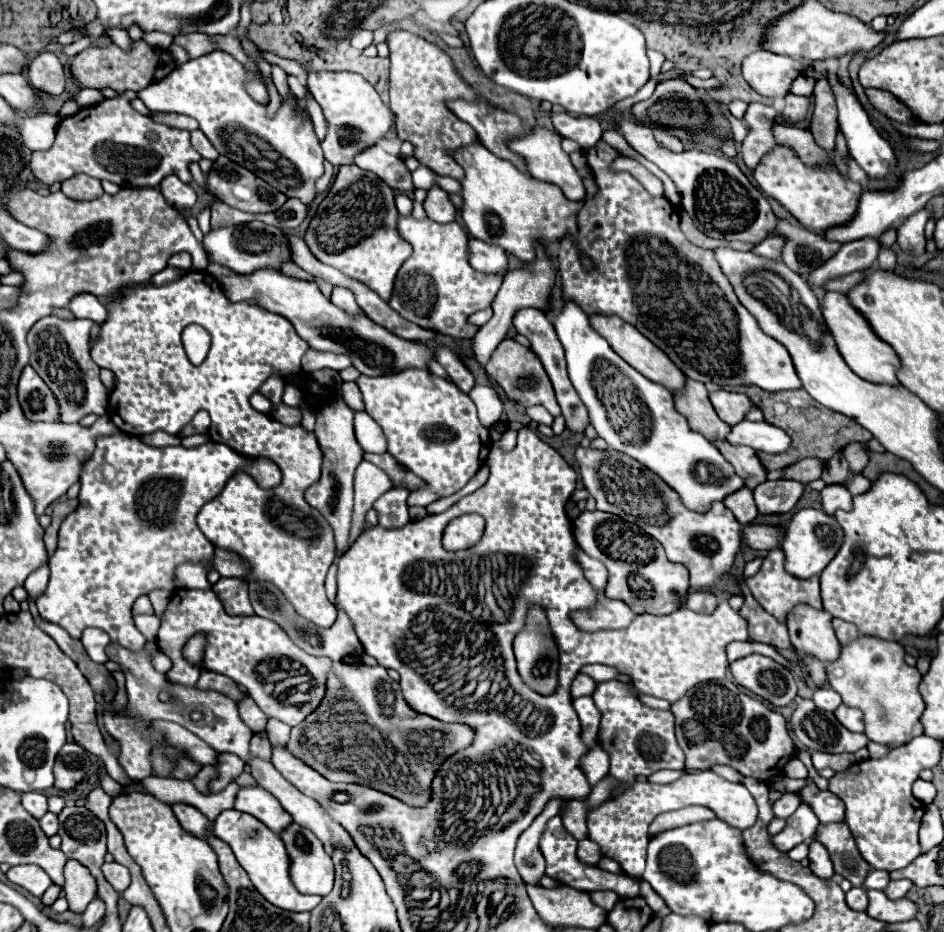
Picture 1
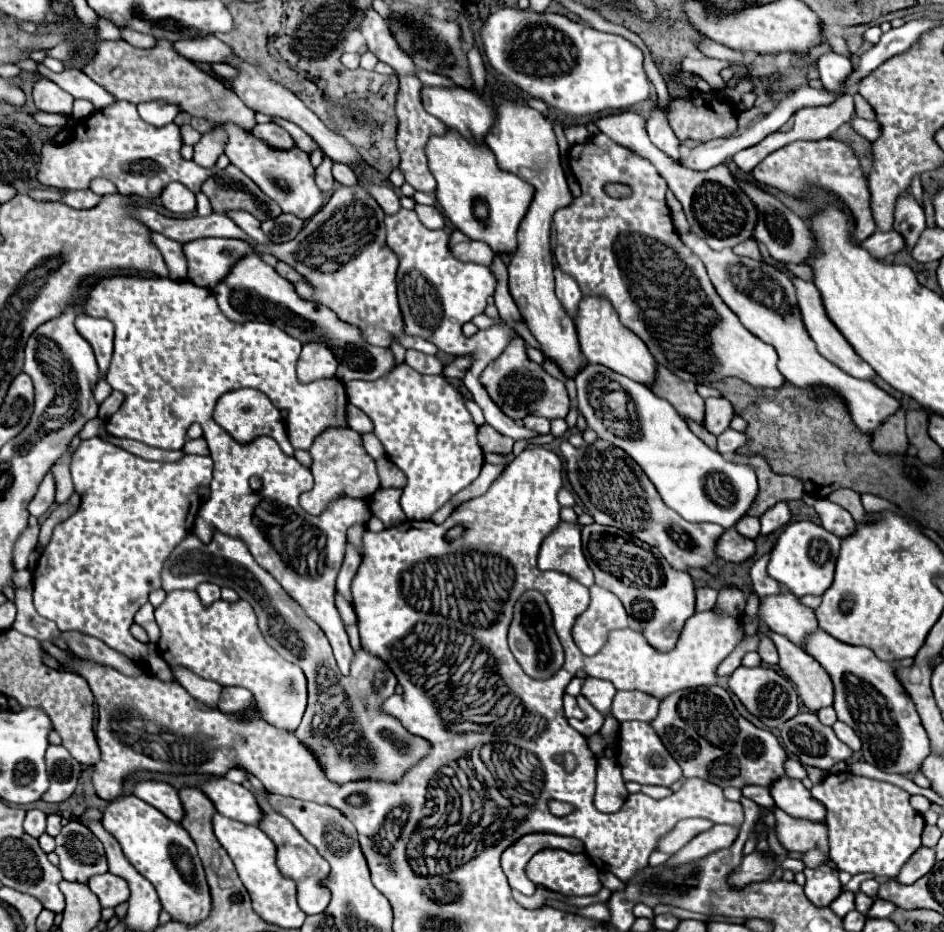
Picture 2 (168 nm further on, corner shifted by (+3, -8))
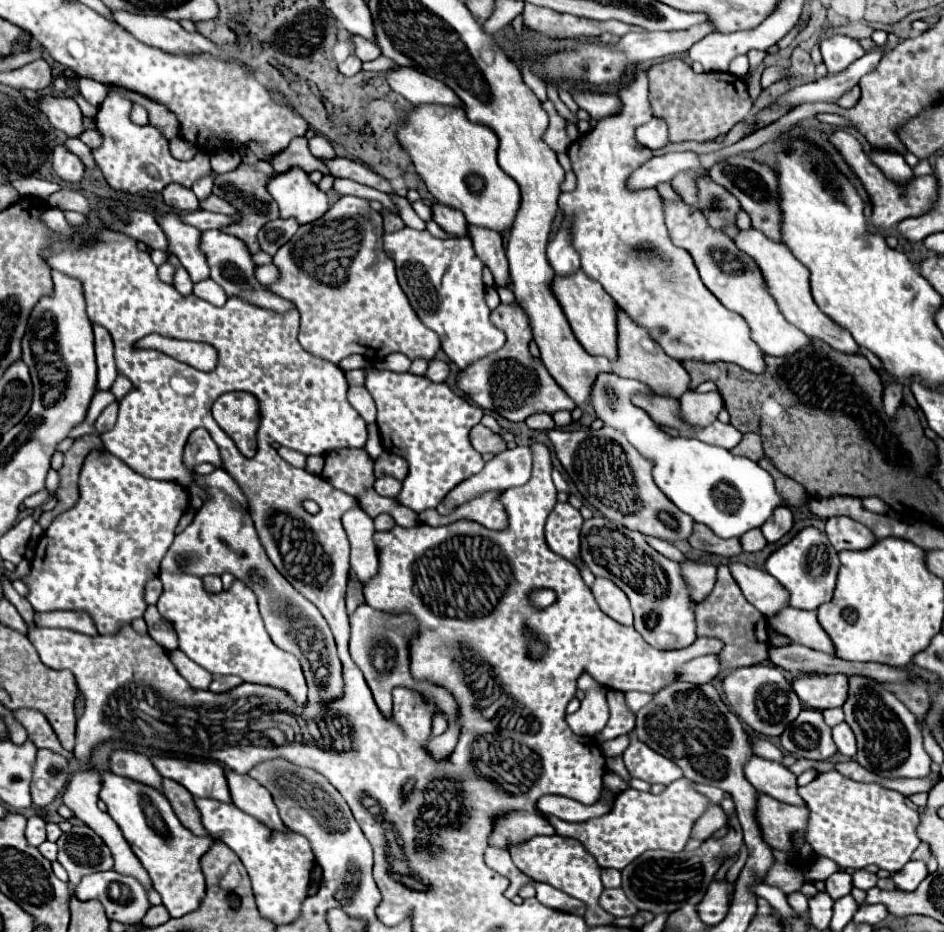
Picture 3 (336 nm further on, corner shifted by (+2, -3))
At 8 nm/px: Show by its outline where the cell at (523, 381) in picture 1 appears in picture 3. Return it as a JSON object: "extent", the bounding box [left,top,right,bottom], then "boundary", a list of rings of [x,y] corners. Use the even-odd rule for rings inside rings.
{"extent":[458,303,576,421],"boundary":[[[518,303],[514,305],[498,305],[490,319],[496,327],[500,327],[506,333],[506,343],[500,351],[472,363],[468,369],[460,371],[458,375],[458,387],[470,395],[474,403],[478,403],[482,409],[488,409],[492,413],[498,413],[510,421],[524,421],[528,415],[534,413],[556,413],[560,409],[572,411],[576,403],[566,395],[564,389],[552,379],[548,369],[542,365],[540,359],[534,359],[528,351],[528,343],[532,339],[530,323],[526,313]]]}

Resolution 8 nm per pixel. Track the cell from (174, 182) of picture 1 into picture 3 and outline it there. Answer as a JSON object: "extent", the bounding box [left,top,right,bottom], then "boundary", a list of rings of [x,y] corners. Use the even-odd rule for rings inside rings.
{"extent":[162,183,200,213],"boundary":[[[170,183],[168,187],[164,187],[162,195],[164,195],[164,203],[178,213],[196,211],[200,207],[194,191],[184,187],[184,185],[178,185],[178,183]]]}

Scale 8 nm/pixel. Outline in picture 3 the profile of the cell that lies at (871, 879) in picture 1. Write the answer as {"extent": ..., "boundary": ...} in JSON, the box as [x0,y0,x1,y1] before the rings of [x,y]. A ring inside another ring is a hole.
{"extent":[852,869,878,891],"boundary":[[[858,869],[858,871],[852,875],[852,883],[854,883],[854,887],[864,889],[864,891],[872,889],[872,887],[876,885],[876,881],[878,881],[876,873],[868,873],[866,869]]]}

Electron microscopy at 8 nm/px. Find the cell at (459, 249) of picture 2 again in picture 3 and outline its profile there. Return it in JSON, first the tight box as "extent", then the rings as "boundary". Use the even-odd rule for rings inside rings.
{"extent":[432,203,470,237],"boundary":[[[440,203],[432,205],[432,213],[434,213],[434,221],[452,237],[470,237],[468,235],[468,221],[464,219],[464,215],[460,215],[460,211],[452,209],[452,207],[444,207]]]}

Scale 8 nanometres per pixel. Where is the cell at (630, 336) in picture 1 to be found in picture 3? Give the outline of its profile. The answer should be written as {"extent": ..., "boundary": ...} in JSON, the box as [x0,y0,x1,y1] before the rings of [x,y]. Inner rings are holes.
{"extent":[552,269,618,361],"boundary":[[[582,269],[574,273],[572,277],[554,277],[552,291],[556,299],[560,301],[568,323],[576,335],[576,339],[582,343],[582,347],[592,355],[602,355],[608,361],[618,359],[618,343],[616,343],[616,319],[618,319],[618,305],[616,301],[600,287],[600,283],[586,279]]]}

